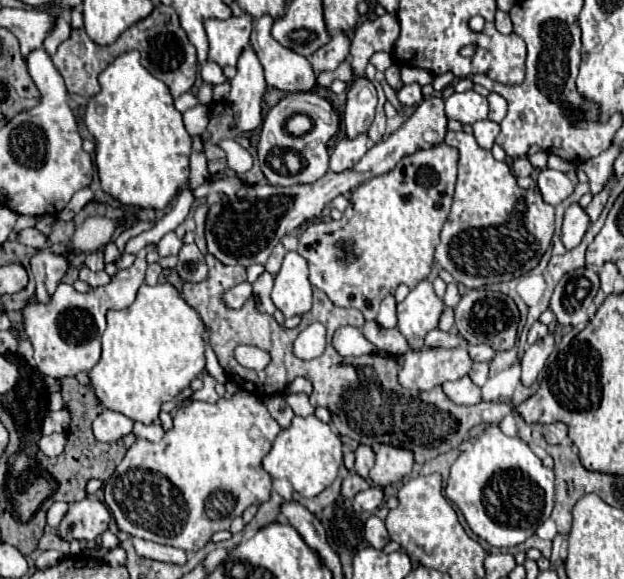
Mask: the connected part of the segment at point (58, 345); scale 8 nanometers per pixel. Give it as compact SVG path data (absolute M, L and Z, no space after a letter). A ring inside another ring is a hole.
M149 245L137 253L133 265L129 269L117 271L111 281L103 287L95 287L87 293L79 293L69 283L59 283L57 291L49 299L49 303L41 303L37 299L29 299L23 309L23 325L27 339L33 347L33 359L37 369L43 375L63 379L75 377L81 371L91 371L101 359L101 335L105 331L105 313L109 309L125 309L133 303L137 289L143 285L146 256L157 250L157 245Z

